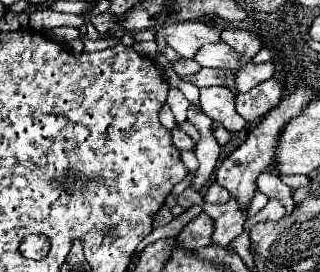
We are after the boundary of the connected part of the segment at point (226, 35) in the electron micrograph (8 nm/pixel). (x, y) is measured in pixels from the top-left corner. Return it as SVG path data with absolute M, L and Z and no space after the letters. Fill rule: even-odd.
M224 29L222 41L230 43L230 47L234 47L246 61L250 61L262 49L260 39L254 33L244 29Z

